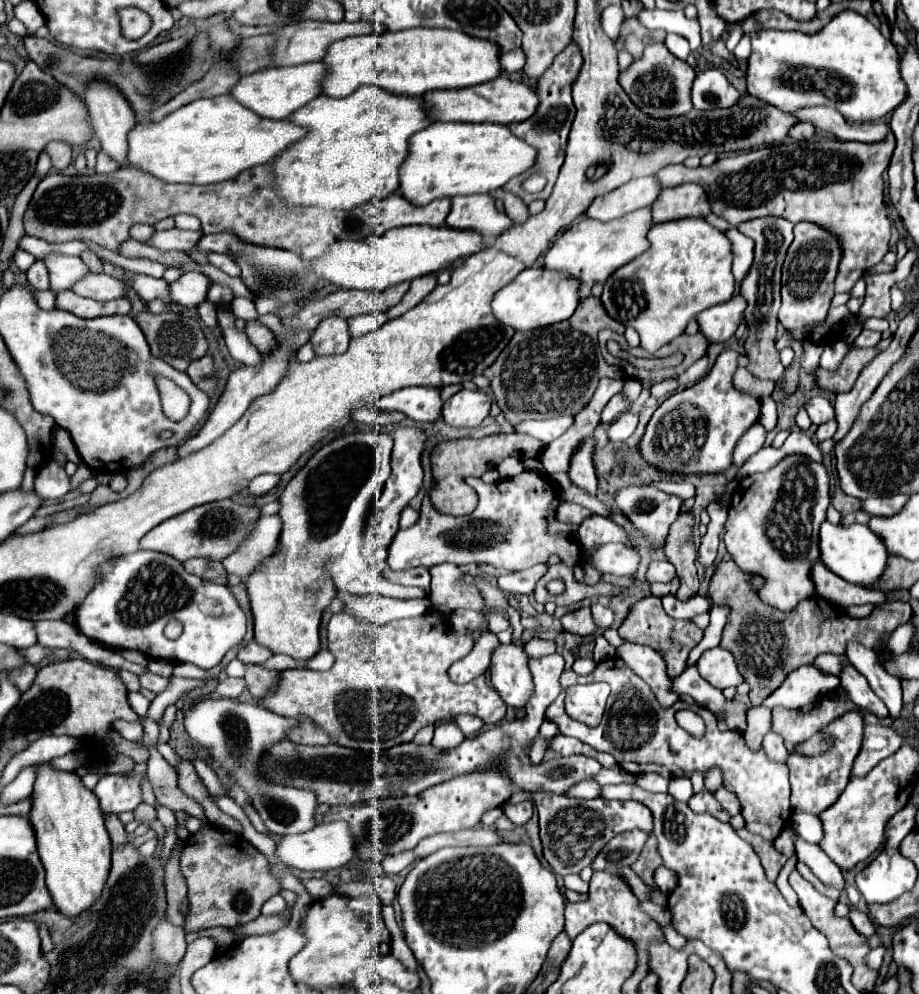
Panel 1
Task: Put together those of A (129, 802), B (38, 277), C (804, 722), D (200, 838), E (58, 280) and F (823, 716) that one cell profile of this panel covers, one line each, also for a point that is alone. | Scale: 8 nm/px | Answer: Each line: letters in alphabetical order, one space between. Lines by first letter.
A
B
C F
D
E

